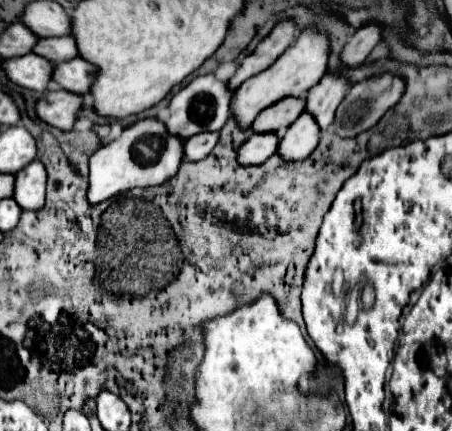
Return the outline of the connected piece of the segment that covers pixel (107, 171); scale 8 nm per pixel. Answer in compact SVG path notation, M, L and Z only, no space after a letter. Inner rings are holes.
M155 117L141 119L129 125L121 137L113 143L97 149L89 159L89 203L105 201L121 191L129 191L133 187L151 187L161 185L171 179L183 161L183 137L173 137L165 133L165 123Z

